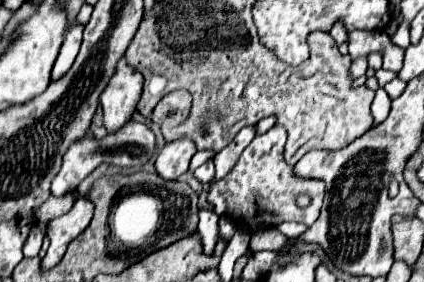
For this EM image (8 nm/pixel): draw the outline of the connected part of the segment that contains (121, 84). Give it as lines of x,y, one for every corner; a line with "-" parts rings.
125,58
119,62
115,76
111,78
107,92
101,94
103,118
107,132
117,132
123,128
137,110
137,102
143,94
143,76
127,66

